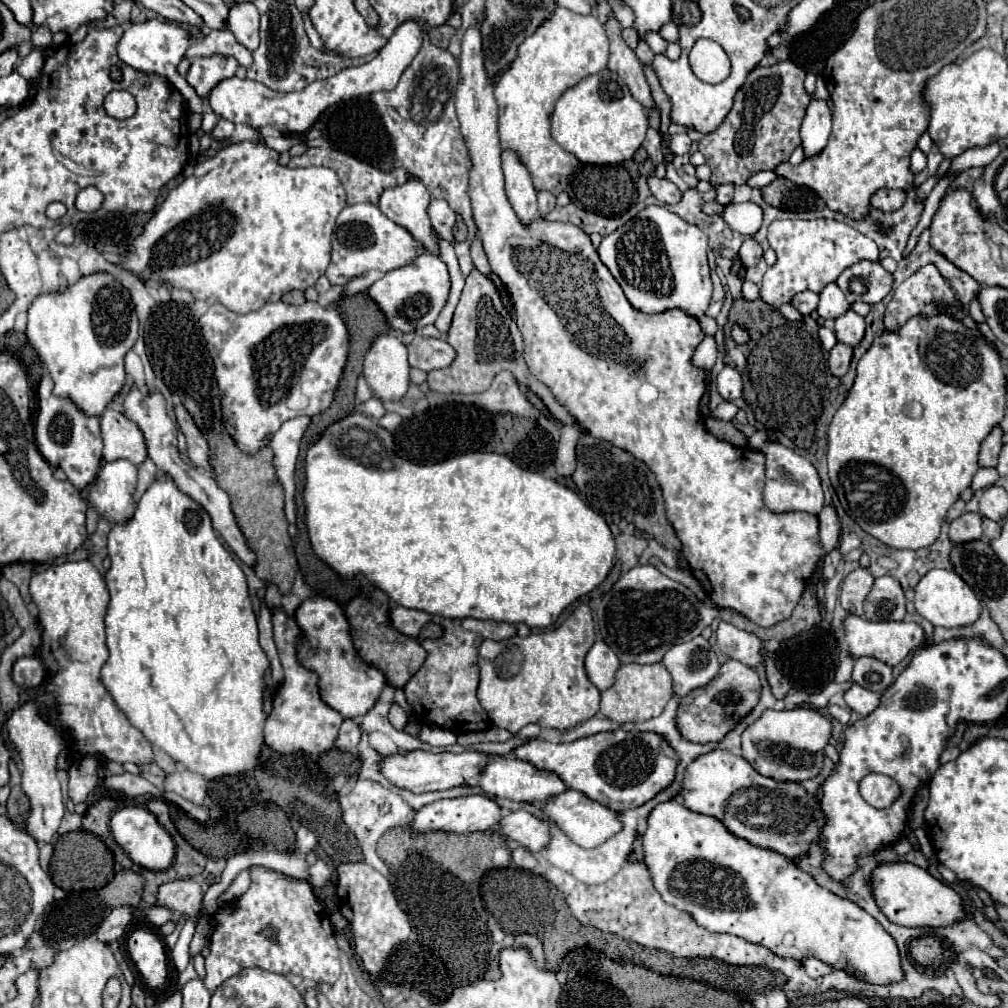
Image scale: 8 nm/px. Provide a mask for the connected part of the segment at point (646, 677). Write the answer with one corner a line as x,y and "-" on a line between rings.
627,663
619,667
613,687
601,693
601,713
615,723
647,721
661,715
671,697
673,697
671,675
663,667
663,663
653,663
653,665

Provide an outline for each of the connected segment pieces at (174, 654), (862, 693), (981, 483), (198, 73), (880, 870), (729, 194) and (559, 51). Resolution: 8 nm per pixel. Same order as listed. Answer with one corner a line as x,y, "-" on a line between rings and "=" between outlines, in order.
157,479
149,489
143,493
139,503
135,505
135,513
131,519
125,523
115,523
111,533
109,533
109,559
111,559
111,569
105,575
111,601
107,607
105,615
105,633
107,633
107,649
109,649
109,659
101,667
101,679
109,695
113,697
115,705
127,715
129,723
137,727
149,743
157,745
165,753
169,753
177,763
185,765
187,769
207,777
207,779
217,779
223,775
235,775
243,773
247,769
255,769
259,765
259,753
263,745
263,727
267,715
263,713
263,675
269,667
269,659
265,651
259,645
259,633
257,633
257,619
253,613
253,605
249,599
247,591
247,581
241,571
241,567
233,561
229,551
221,545
217,539
211,517
209,513
193,501
189,495
181,493
175,485
173,479
=
853,683
851,689
845,693
845,701
861,717
867,717
869,713
873,713
879,707
881,695
879,693
873,693
873,691
867,691
867,689
859,687
857,683
=
979,469
979,471
975,473
975,477
973,477
971,487
973,487
973,491
977,491
977,489
987,489
987,487
991,487
997,479
999,479
999,475
997,475
995,469
=
223,55
197,57
197,59
193,59
193,63
189,67
187,81
195,87
195,91
201,97
207,97
211,87
215,87
215,83
219,83
221,79
233,77
237,67
239,67
239,63
231,57
223,57
=
897,861
877,865
871,873
869,885
877,907
891,923
903,927
945,927
965,917
959,895
913,863
=
719,185
717,187
717,197
715,197
715,201
719,203
719,205
729,205
731,203
731,199
733,199
733,185
=
555,7
551,15
517,49
515,61
499,75
495,99
499,105
499,139
503,149
519,153
537,189
559,195
567,187
567,177
579,165
577,157
561,149
551,137
551,115
557,99
579,79
605,69
609,43
601,21
589,13
581,15
565,7

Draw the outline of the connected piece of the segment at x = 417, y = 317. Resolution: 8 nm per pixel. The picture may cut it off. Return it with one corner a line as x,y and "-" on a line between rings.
433,253
419,255
419,259
415,259
415,263
409,263
407,267
385,273
383,279
375,281
367,289
369,297
375,299
377,305
381,307
381,311
385,313
389,325
403,333
435,323
439,311
443,309
443,305
449,297
449,291
451,291
451,281
449,281
447,265

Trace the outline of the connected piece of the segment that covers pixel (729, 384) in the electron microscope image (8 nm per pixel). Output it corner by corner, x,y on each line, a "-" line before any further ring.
725,365
723,371
717,375
717,391
725,401
733,401
733,399
741,397
741,393
743,393
741,375
733,367

